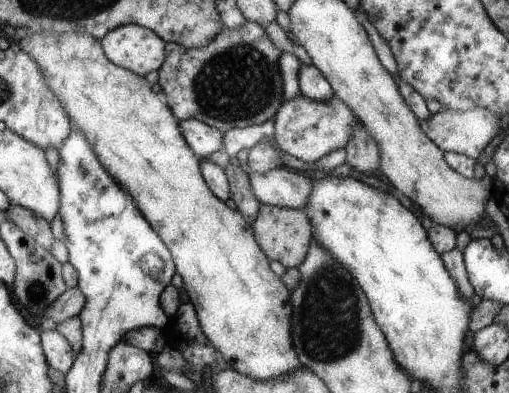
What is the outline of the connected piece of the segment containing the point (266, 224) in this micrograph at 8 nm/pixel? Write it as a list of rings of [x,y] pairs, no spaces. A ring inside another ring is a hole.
[[[262,204],[257,212],[253,229],[257,235],[257,243],[265,249],[270,260],[278,260],[288,268],[298,268],[305,262],[313,242],[313,222],[309,220],[304,209],[289,209],[274,205]]]

